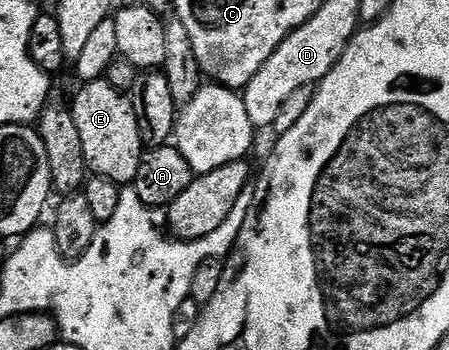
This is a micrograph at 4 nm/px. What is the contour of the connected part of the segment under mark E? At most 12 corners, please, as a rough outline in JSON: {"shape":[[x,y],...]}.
{"shape":[[109,83],[69,104],[82,160],[133,184],[144,154],[138,113]]}

